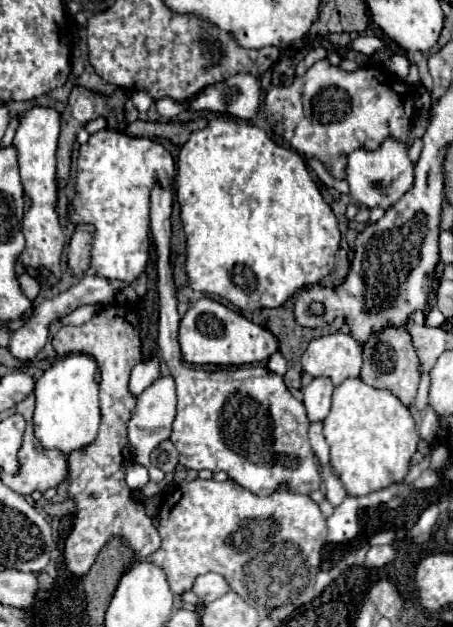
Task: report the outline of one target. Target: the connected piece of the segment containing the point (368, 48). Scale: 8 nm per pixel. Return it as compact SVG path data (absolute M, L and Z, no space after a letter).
M359 35L353 39L351 43L351 49L359 51L359 53L365 53L365 55L373 55L377 51L383 49L383 43L379 37L373 37L373 35Z

